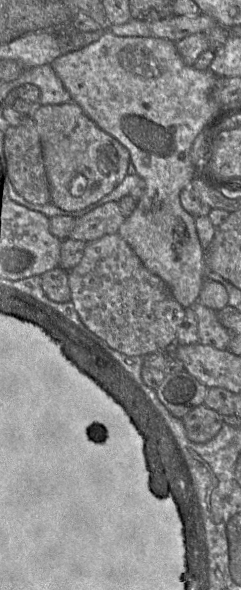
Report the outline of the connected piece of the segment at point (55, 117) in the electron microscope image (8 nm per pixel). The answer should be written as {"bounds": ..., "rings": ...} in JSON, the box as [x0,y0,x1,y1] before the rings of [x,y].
{"bounds":[29,103,129,210],"rings":[[[77,103],[36,105],[29,117],[39,133],[51,203],[56,207],[82,210],[109,194],[129,174],[127,148],[100,129]]]}

